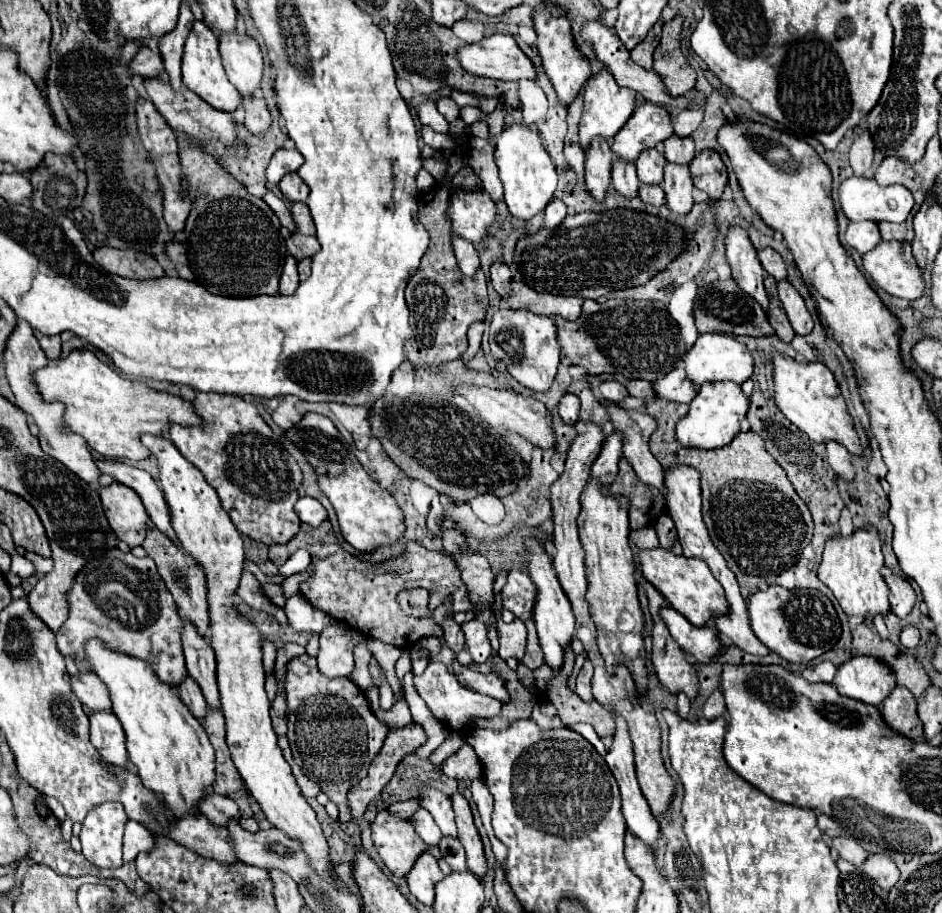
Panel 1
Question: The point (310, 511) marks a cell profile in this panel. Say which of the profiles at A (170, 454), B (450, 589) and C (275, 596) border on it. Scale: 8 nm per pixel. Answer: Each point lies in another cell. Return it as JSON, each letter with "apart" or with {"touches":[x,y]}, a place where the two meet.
{"A":"apart","B":{"touches":[314,526]},"C":"apart"}

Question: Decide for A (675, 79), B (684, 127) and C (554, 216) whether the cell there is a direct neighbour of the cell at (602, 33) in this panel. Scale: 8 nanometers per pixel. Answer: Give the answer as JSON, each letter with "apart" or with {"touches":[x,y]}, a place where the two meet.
{"A":{"touches":[665,84]},"B":{"touches":[680,109]},"C":"apart"}

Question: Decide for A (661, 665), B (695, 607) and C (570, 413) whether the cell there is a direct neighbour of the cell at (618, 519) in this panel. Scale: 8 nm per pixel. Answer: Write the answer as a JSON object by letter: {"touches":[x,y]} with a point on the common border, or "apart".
{"A":{"touches":[635,576]},"B":{"touches":[636,559]},"C":"apart"}

